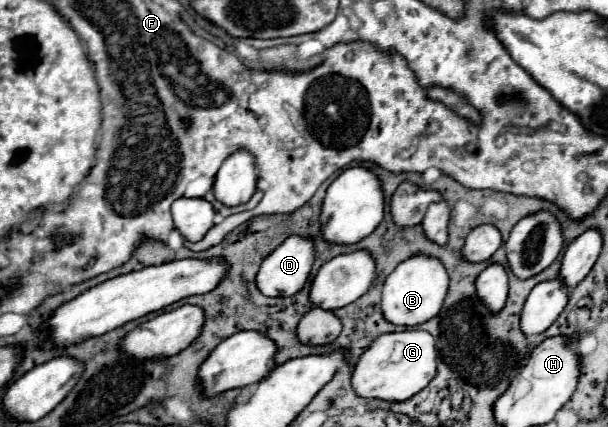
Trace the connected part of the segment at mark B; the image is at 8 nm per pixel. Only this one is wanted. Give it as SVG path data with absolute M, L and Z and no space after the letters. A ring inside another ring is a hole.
M422 253L412 255L406 261L402 261L384 281L382 313L386 321L394 325L402 325L402 327L422 325L432 317L436 317L438 311L442 309L444 297L448 293L448 285L450 285L450 277L440 259Z

